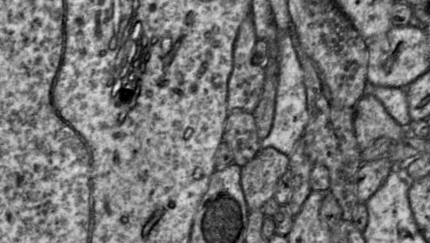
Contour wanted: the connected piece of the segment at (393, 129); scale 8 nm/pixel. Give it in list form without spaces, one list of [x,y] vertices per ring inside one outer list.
[[[367,94],[354,108],[354,131],[361,151],[380,137],[397,142],[408,133],[407,128],[400,126],[375,96]]]

